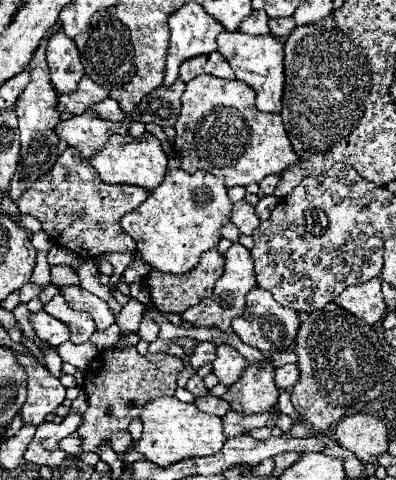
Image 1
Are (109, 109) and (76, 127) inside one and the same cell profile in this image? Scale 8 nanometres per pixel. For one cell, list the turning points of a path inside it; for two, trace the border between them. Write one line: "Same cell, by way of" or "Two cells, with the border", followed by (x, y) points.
Two cells, with the border (90, 111), (93, 111), (97, 116), (103, 117), (107, 120), (111, 120), (111, 122), (114, 123), (124, 123), (128, 121), (128, 119), (130, 119)

